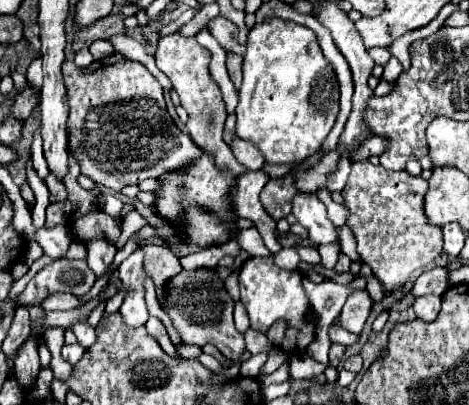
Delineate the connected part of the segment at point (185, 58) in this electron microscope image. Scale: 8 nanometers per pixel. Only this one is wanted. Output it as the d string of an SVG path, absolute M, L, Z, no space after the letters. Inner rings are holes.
M169 34L169 36L161 36L157 40L155 60L157 60L157 68L161 72L165 72L165 76L171 80L173 88L177 90L177 94L181 98L181 106L189 114L187 130L189 130L189 136L193 138L193 142L199 144L203 150L211 152L213 160L215 160L215 166L219 170L229 172L235 178L245 174L245 168L235 160L235 156L231 154L229 146L221 138L223 136L225 118L227 118L227 110L225 110L225 102L223 102L221 90L219 90L219 86L215 84L215 80L209 74L211 52L207 48L199 46L195 42L195 38L187 38L187 36L181 36L181 34Z

